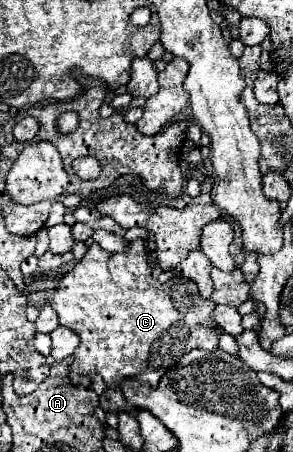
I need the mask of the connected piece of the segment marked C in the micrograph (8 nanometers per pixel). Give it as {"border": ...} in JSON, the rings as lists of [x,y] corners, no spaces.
{"border":[[[143,239],[131,241],[129,247],[121,253],[103,251],[97,243],[93,243],[87,249],[85,257],[63,275],[59,287],[55,289],[51,305],[57,311],[61,325],[69,327],[81,337],[81,345],[73,353],[75,361],[69,371],[73,383],[79,383],[81,373],[97,373],[103,377],[105,385],[119,385],[125,377],[135,377],[155,387],[165,369],[169,369],[169,365],[175,365],[191,349],[217,349],[221,333],[219,325],[211,319],[215,303],[201,297],[197,285],[191,279],[173,277],[165,285],[159,285],[159,281],[151,277]]]}

